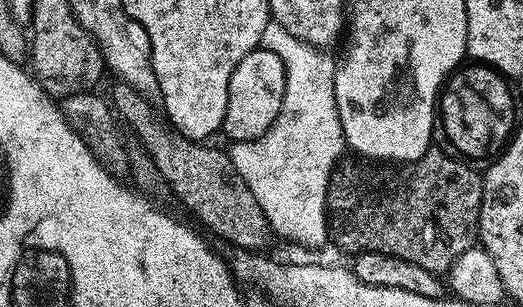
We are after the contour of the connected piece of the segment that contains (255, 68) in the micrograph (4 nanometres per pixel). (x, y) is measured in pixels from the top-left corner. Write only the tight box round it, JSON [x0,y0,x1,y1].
[223,47,286,143]

